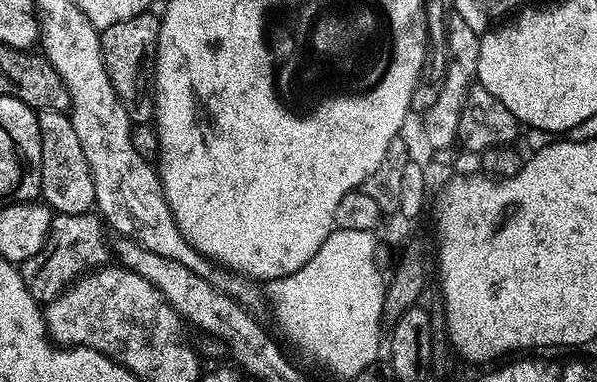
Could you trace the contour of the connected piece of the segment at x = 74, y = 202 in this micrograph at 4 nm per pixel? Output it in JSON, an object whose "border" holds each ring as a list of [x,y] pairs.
{"border":[[[52,109],[38,110],[39,130],[43,140],[43,191],[42,200],[55,213],[65,215],[81,215],[95,209],[95,188],[93,187],[93,175],[89,171],[89,163],[85,159],[85,151],[81,151],[81,139],[77,139],[77,131],[73,131],[73,123],[70,116],[64,111]]]}

